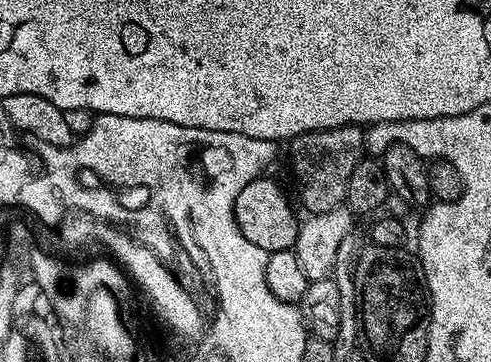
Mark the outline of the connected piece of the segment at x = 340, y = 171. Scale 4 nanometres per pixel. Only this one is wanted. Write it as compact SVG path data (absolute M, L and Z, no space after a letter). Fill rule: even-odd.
M344 125L336 129L324 129L298 135L289 140L290 163L294 166L294 175L298 178L298 195L309 214L328 213L343 206L346 201L348 177L352 169L364 158L368 139L362 136L363 128L358 125Z

